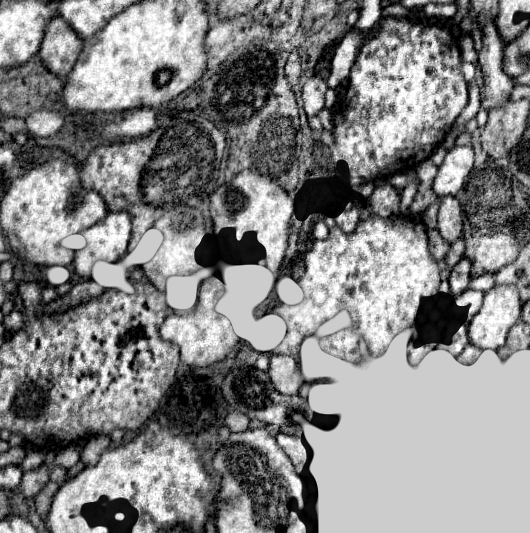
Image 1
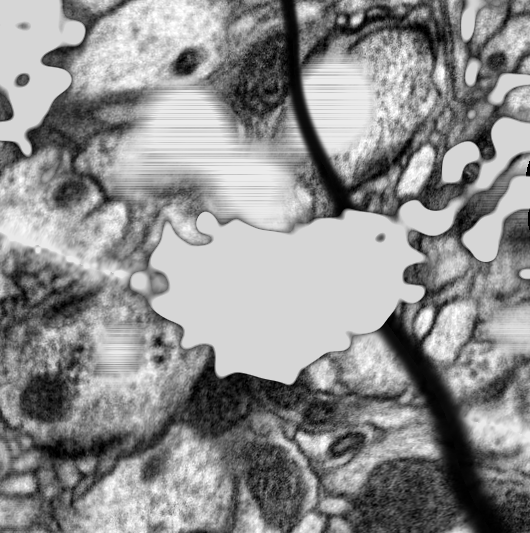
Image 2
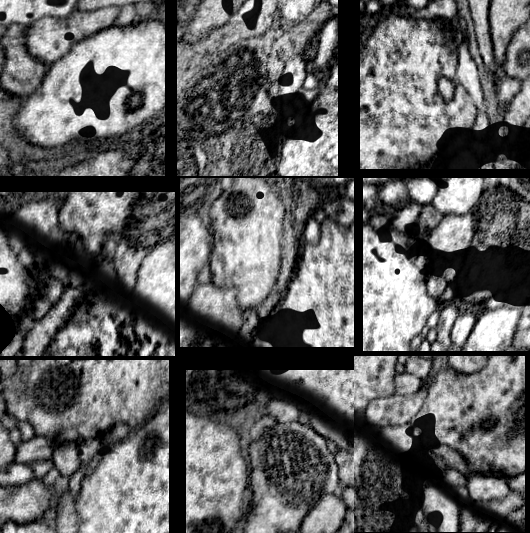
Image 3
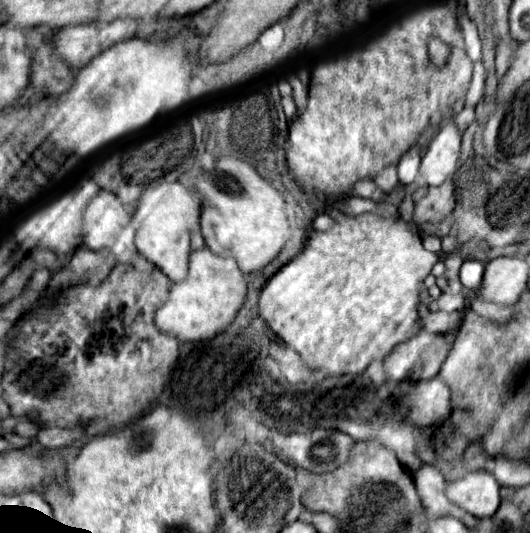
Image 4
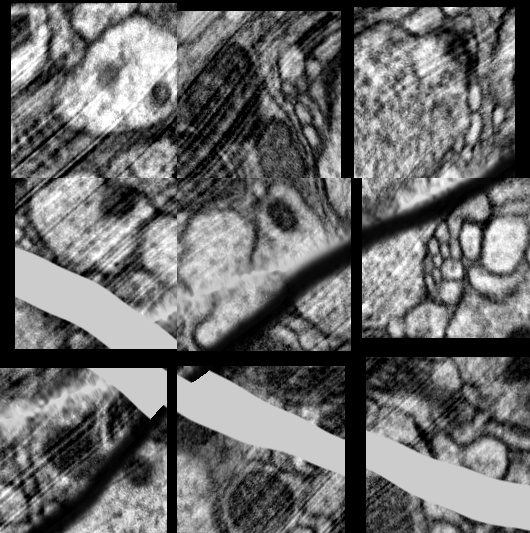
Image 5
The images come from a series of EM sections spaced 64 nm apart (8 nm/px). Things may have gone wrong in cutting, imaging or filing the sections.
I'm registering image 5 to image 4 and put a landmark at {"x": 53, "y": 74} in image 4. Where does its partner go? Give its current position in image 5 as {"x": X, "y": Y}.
{"x": 71, "y": 46}

